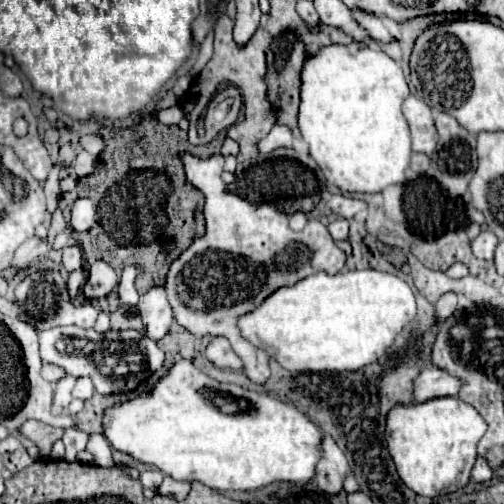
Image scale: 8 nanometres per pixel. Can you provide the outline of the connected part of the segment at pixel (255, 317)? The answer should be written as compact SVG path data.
M374 269L346 271L346 273L316 273L296 285L280 287L268 295L252 313L238 317L240 333L252 345L264 349L288 371L354 371L360 369L391 347L394 337L416 315L416 299L410 285L396 275Z

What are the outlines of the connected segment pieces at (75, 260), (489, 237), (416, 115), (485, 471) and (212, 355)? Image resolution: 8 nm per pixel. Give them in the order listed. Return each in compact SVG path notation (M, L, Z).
M74 245L74 247L64 247L64 255L62 255L62 263L68 271L74 271L82 265L82 253L80 249Z
M482 231L482 233L470 243L474 257L486 259L486 261L490 261L490 259L494 257L496 245L498 245L498 237L496 237L492 231Z
M408 97L402 105L402 113L410 127L410 139L412 139L412 151L420 151L426 155L432 155L436 151L438 135L434 127L432 113L428 105L416 97Z
M478 457L476 459L476 465L472 467L472 479L474 481L488 481L488 479L492 479L492 467L488 465L488 461L484 461L484 457Z
M214 337L210 341L210 345L206 347L206 357L220 369L234 369L234 371L242 369L240 357L232 351L230 343L224 337Z

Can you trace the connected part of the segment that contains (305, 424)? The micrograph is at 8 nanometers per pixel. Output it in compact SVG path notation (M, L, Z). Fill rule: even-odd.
M188 359L176 361L168 375L156 381L148 393L138 393L120 405L108 407L102 417L102 427L104 437L114 449L140 463L156 465L178 481L200 481L216 491L254 491L272 481L292 481L296 485L308 483L314 479L322 437L320 427L294 405L278 401L268 393L220 383Z

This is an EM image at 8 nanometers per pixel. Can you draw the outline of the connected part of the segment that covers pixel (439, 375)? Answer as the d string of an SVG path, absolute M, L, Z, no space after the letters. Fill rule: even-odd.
M428 367L424 369L414 387L414 401L428 401L434 397L446 397L446 395L458 395L462 387L462 381L458 377L452 377L452 373L440 369L440 367Z

